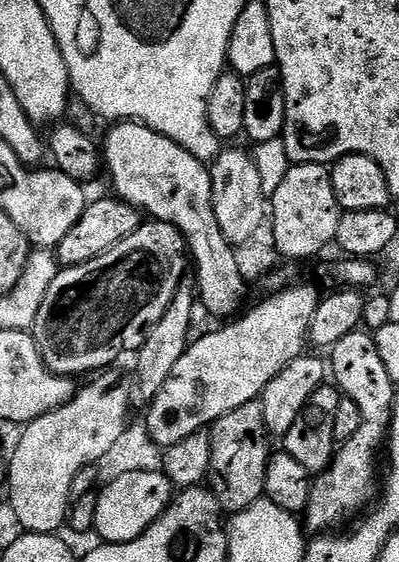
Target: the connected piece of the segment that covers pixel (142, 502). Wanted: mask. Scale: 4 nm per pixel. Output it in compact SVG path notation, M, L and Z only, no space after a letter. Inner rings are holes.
M161 470L125 473L105 483L101 489L97 491L93 533L99 534L102 537L99 539L106 544L136 540L170 507L170 500L176 493L175 486Z

